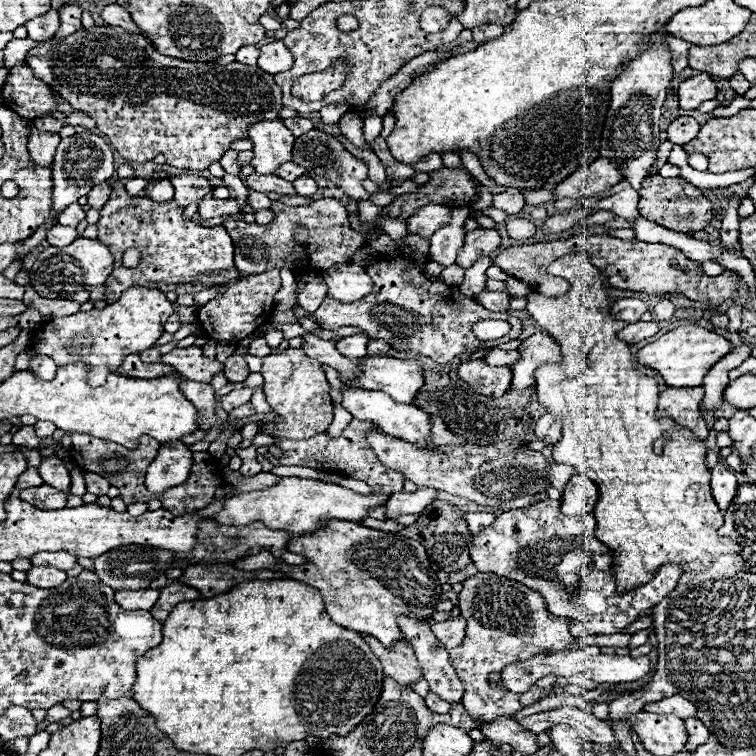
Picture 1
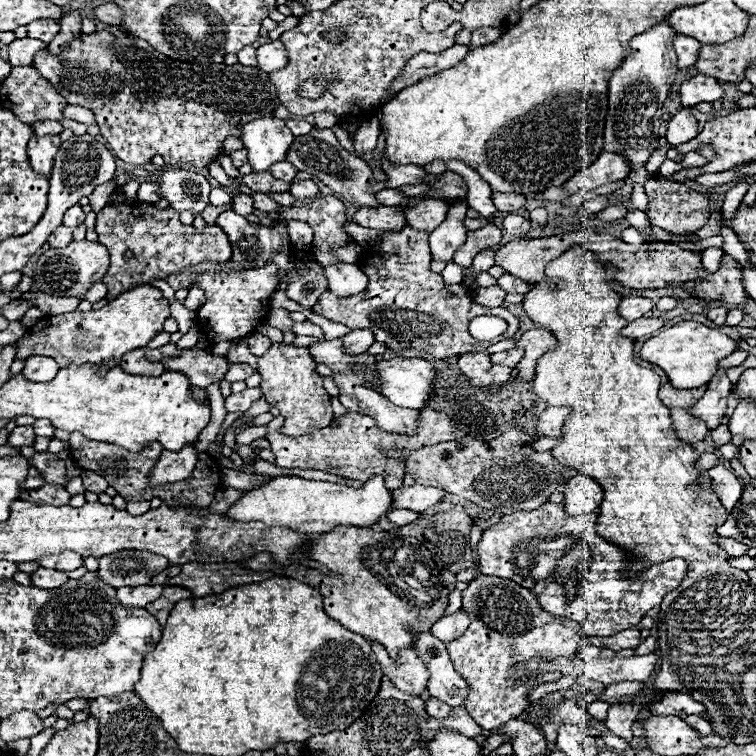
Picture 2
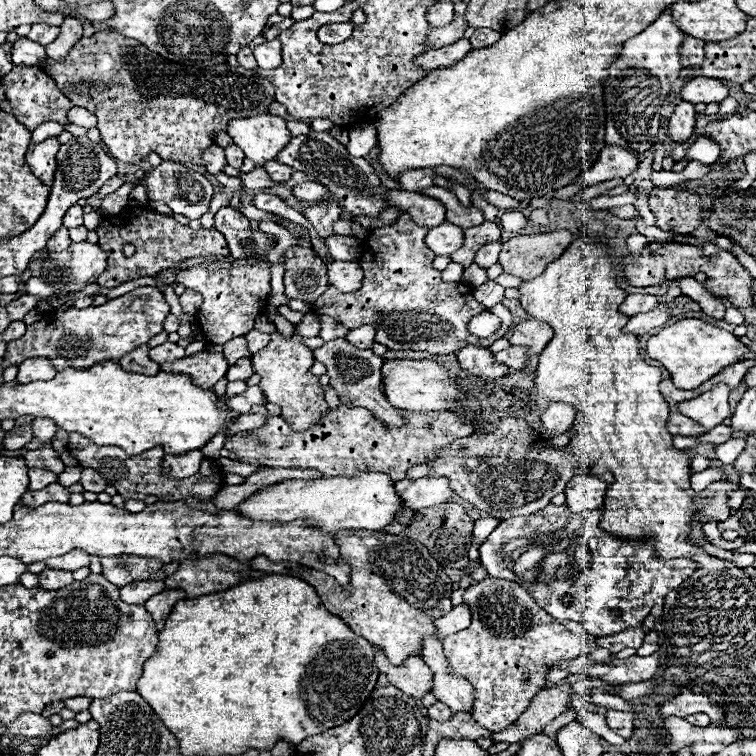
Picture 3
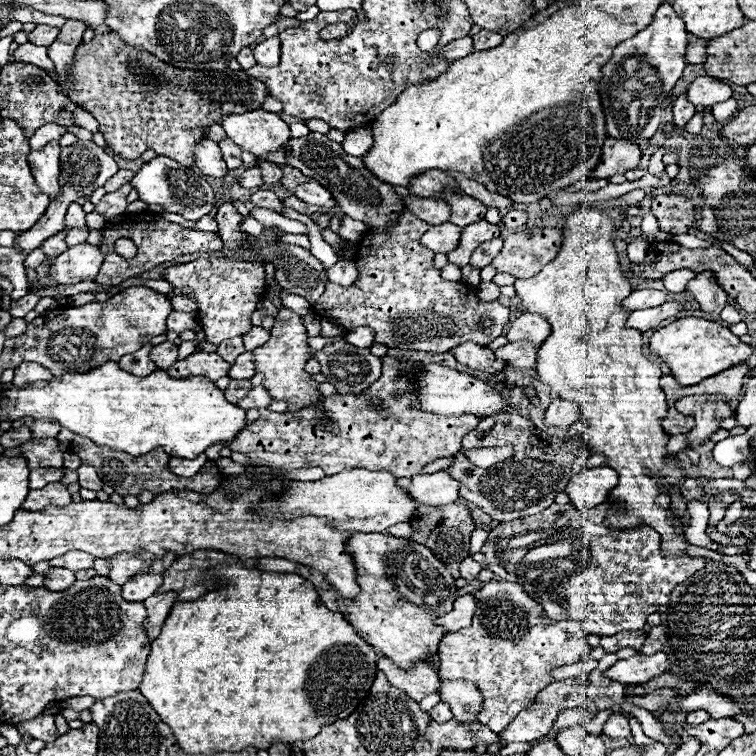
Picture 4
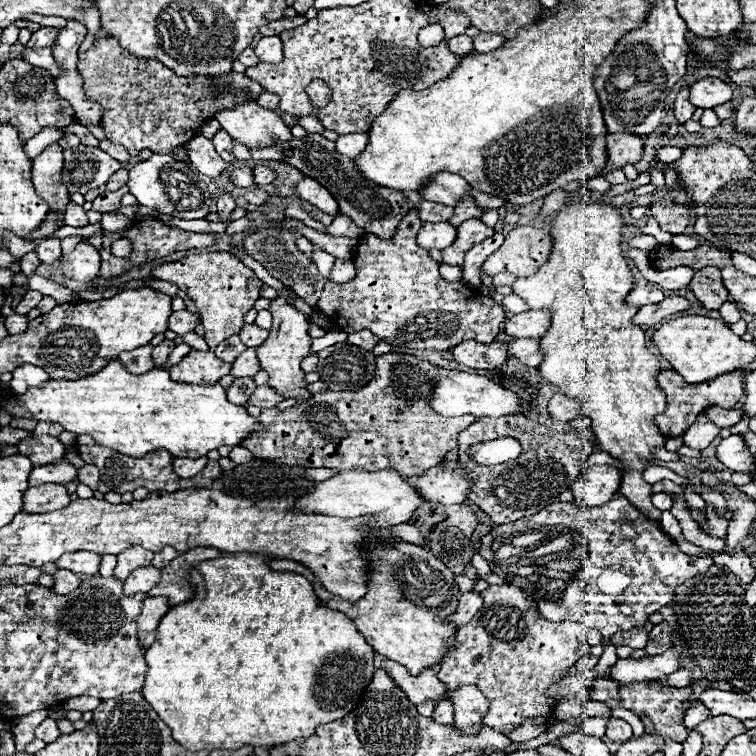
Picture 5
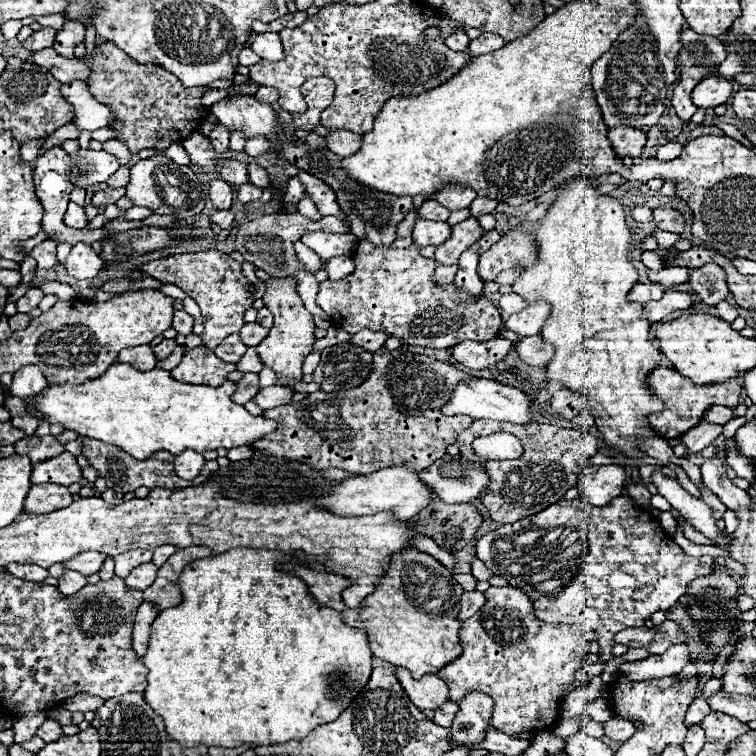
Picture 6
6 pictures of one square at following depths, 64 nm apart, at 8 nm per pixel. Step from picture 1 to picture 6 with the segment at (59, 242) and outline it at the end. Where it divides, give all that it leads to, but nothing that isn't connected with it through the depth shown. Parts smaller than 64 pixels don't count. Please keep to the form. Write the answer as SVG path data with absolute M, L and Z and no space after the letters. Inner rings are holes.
M46 240L46 242L40 242L38 246L34 246L30 256L36 258L38 268L54 268L56 266L56 262L58 262L56 246L58 246L58 242L54 242L54 240Z

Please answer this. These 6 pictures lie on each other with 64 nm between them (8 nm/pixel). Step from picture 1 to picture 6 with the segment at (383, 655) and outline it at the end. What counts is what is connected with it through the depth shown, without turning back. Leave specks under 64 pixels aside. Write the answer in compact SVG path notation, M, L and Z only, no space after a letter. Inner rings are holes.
M394 668L394 672L400 686L418 708L436 710L438 706L442 706L442 702L446 702L448 686L436 674L424 674L420 680L414 680L410 670Z

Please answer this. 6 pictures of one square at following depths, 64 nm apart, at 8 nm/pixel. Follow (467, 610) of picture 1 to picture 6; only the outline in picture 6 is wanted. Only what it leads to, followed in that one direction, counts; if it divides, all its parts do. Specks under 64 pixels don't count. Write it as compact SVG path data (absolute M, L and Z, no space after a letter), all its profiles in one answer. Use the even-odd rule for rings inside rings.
M490 586L484 596L486 604L482 610L478 610L474 618L468 618L458 632L462 654L448 662L438 676L448 684L450 700L454 702L460 702L470 690L488 694L494 700L490 726L504 734L552 732L558 724L562 696L566 694L566 688L574 684L576 672L582 668L582 662L590 652L588 642L582 638L582 628L577 624L552 624L538 620L534 616L532 600L522 590L512 586Z

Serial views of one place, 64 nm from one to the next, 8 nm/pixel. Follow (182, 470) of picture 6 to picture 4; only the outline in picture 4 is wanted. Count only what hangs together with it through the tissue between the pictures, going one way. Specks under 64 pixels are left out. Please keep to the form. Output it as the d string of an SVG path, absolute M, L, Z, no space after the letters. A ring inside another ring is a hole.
M198 454L196 458L188 460L188 458L170 458L168 460L168 470L176 476L182 476L182 478L190 478L194 474L198 474L198 470L204 466L208 458L204 454Z

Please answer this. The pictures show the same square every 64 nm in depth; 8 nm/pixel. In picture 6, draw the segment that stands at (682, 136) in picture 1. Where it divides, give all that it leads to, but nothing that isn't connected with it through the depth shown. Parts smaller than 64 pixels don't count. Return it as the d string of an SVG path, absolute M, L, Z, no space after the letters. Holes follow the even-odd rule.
M690 28L682 30L682 46L684 46L680 52L682 74L678 86L674 88L672 106L678 118L690 120L690 116L696 112L696 106L690 100L694 86L702 78L710 76L712 70L718 70L718 66L726 60L728 54L718 38L696 34Z

